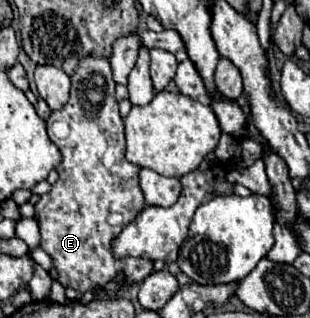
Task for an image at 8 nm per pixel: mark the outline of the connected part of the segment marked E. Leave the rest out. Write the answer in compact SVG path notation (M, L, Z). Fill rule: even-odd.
M85 57L71 77L69 103L61 111L51 113L47 121L47 133L61 151L61 163L57 167L57 183L35 203L35 221L41 231L41 249L53 259L59 283L79 293L91 289L95 295L101 295L105 283L113 281L119 273L125 275L121 287L129 287L131 283L141 283L153 271L153 261L117 259L111 249L121 229L145 207L139 189L139 167L125 159L123 121L113 93L115 81L109 61ZM89 93L105 95L103 101L95 101Z

